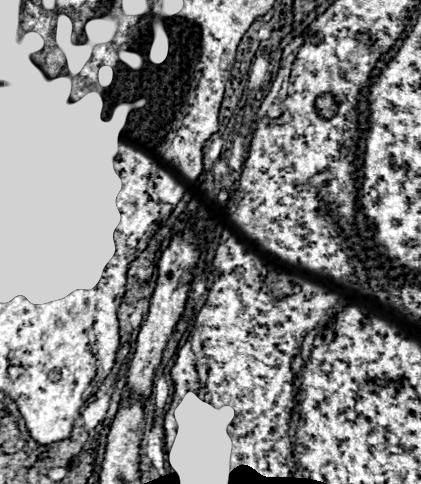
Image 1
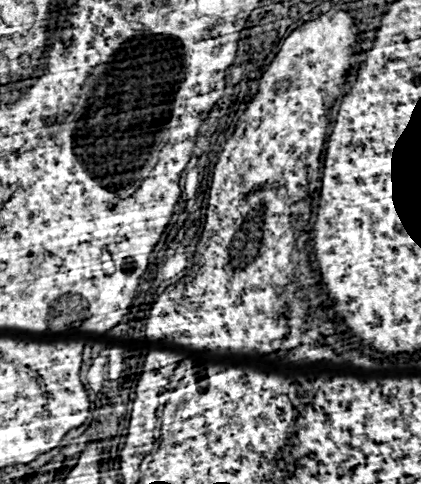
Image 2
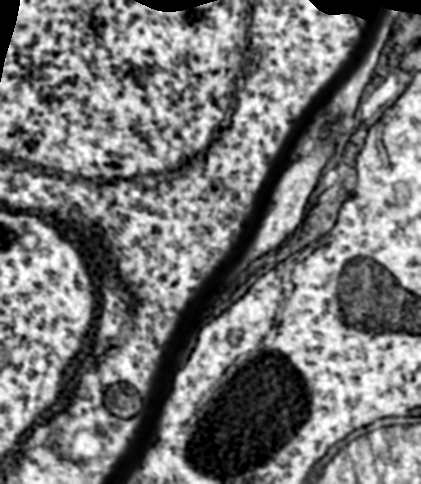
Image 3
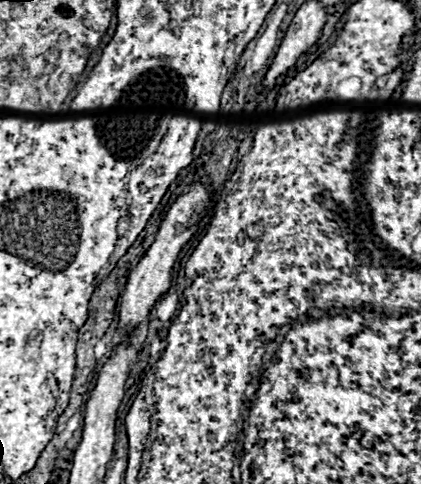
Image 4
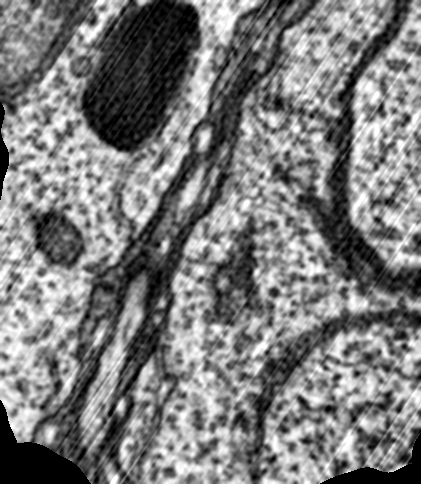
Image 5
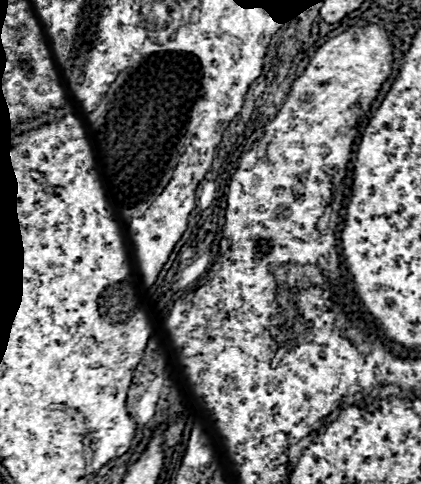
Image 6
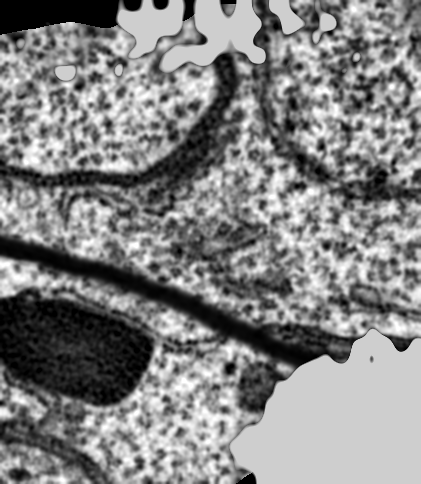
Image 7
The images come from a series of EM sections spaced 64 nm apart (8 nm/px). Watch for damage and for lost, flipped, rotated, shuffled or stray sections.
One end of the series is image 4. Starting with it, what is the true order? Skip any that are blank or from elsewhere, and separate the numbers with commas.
4, 3, 1, 5, 7, 6, 2

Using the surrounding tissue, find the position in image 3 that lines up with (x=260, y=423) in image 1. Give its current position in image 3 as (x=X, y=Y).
(x=273, y=61)

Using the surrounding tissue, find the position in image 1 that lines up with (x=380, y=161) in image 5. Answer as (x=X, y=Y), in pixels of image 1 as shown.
(x=389, y=168)

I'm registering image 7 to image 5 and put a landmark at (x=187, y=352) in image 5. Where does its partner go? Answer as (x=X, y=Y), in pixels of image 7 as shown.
(x=317, y=292)

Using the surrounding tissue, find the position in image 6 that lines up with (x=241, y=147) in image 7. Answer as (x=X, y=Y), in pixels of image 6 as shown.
(x=350, y=351)

